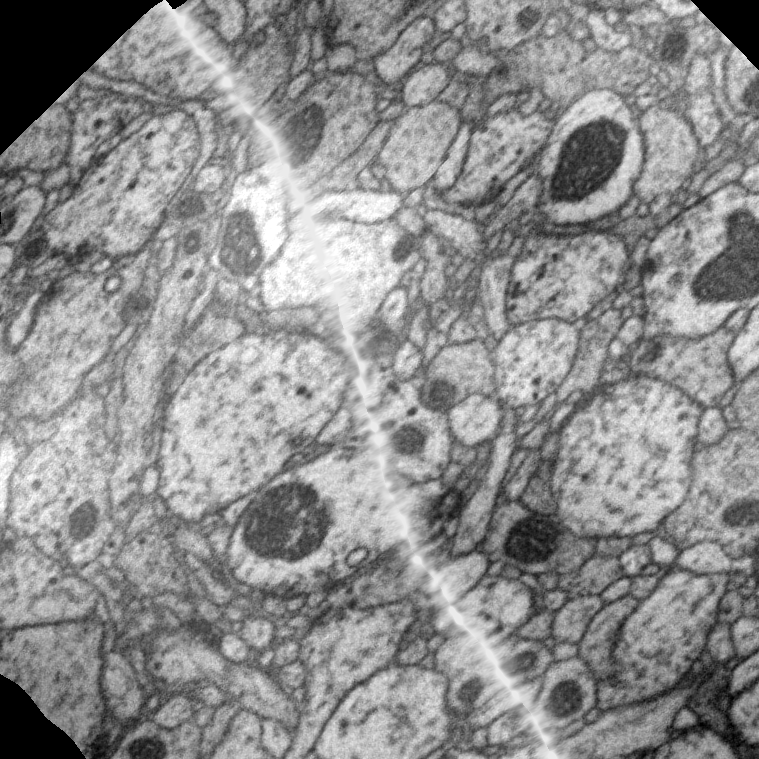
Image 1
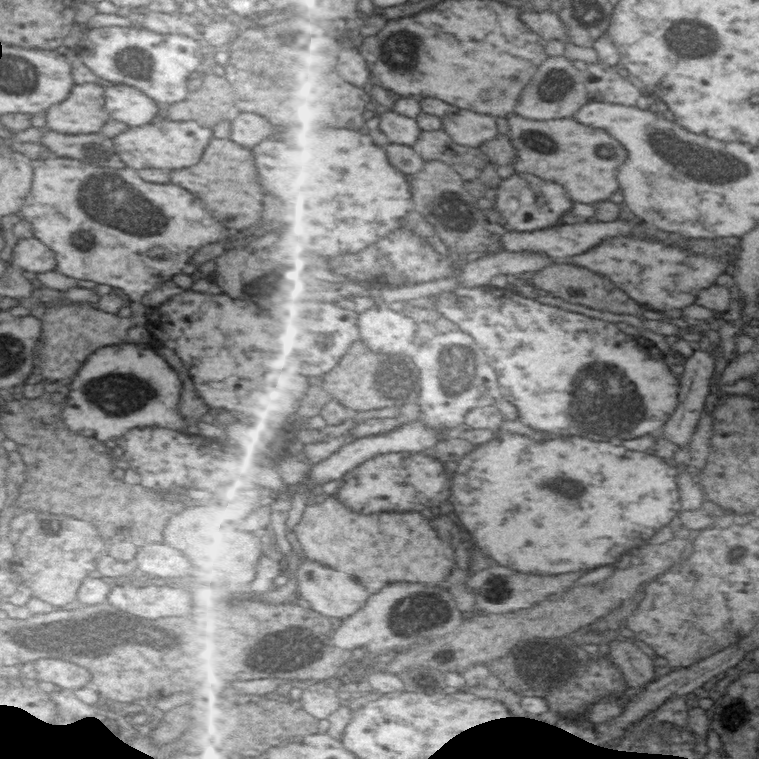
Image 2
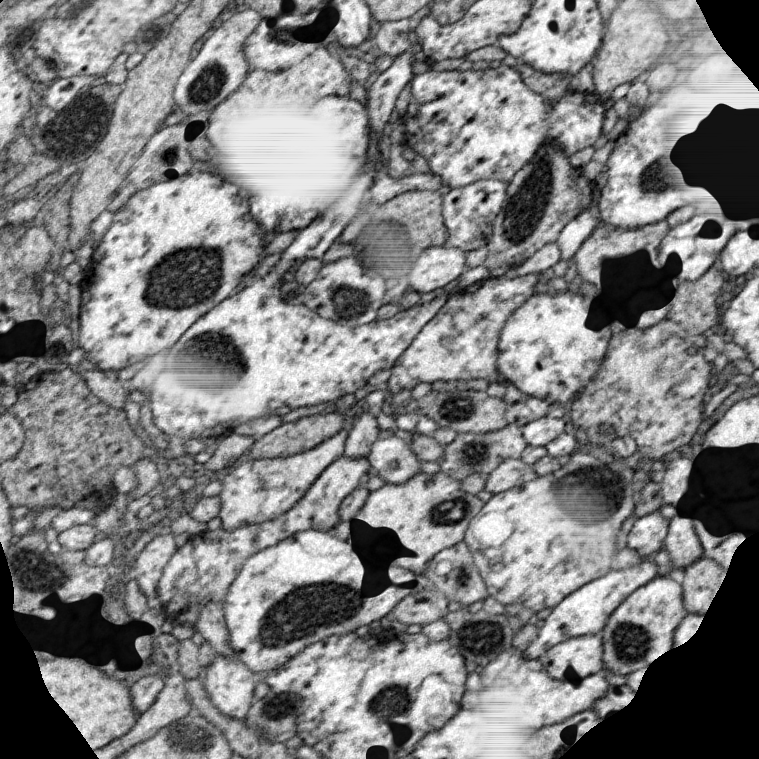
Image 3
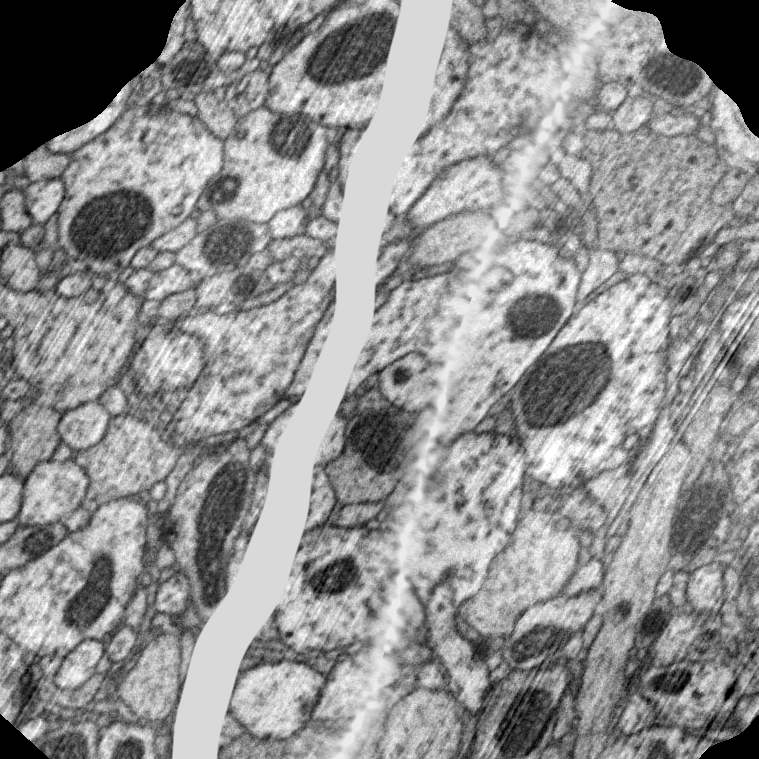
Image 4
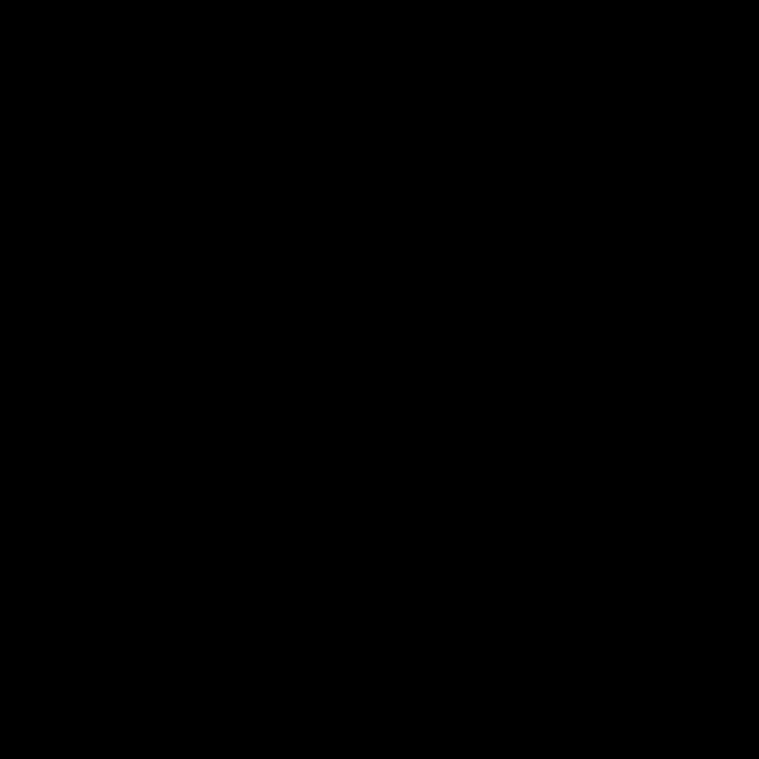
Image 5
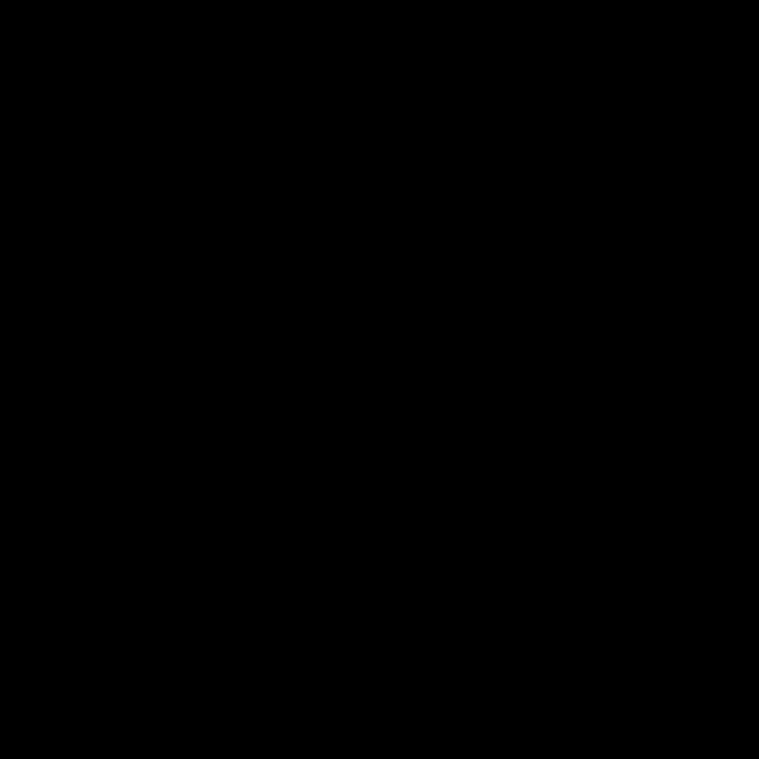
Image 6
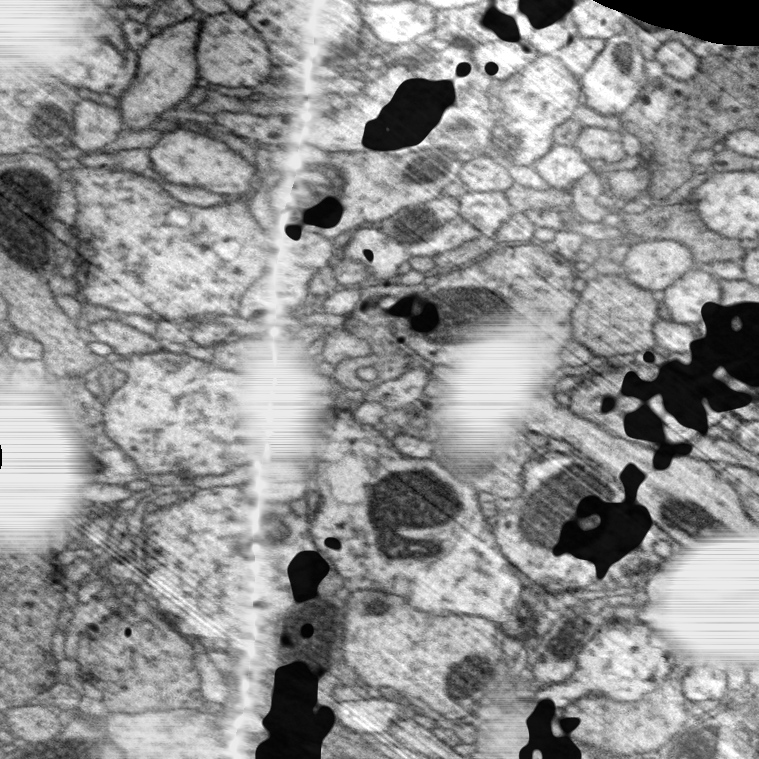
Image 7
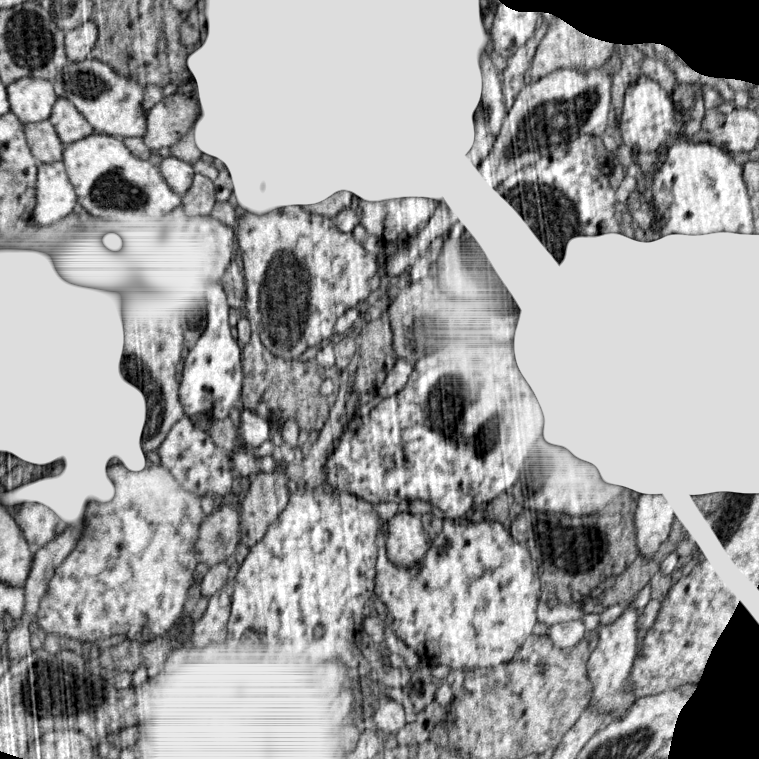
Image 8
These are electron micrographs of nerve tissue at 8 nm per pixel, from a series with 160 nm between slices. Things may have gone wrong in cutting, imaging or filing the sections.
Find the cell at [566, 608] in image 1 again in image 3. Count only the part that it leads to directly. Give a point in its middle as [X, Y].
[508, 474]

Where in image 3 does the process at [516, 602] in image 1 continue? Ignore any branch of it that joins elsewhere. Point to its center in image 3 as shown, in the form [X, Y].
[394, 453]

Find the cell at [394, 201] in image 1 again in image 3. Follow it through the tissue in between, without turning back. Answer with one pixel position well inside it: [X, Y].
[279, 42]

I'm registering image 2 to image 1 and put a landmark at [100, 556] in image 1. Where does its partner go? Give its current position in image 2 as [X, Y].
[750, 520]

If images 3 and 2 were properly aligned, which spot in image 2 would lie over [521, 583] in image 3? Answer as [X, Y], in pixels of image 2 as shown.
[518, 33]

